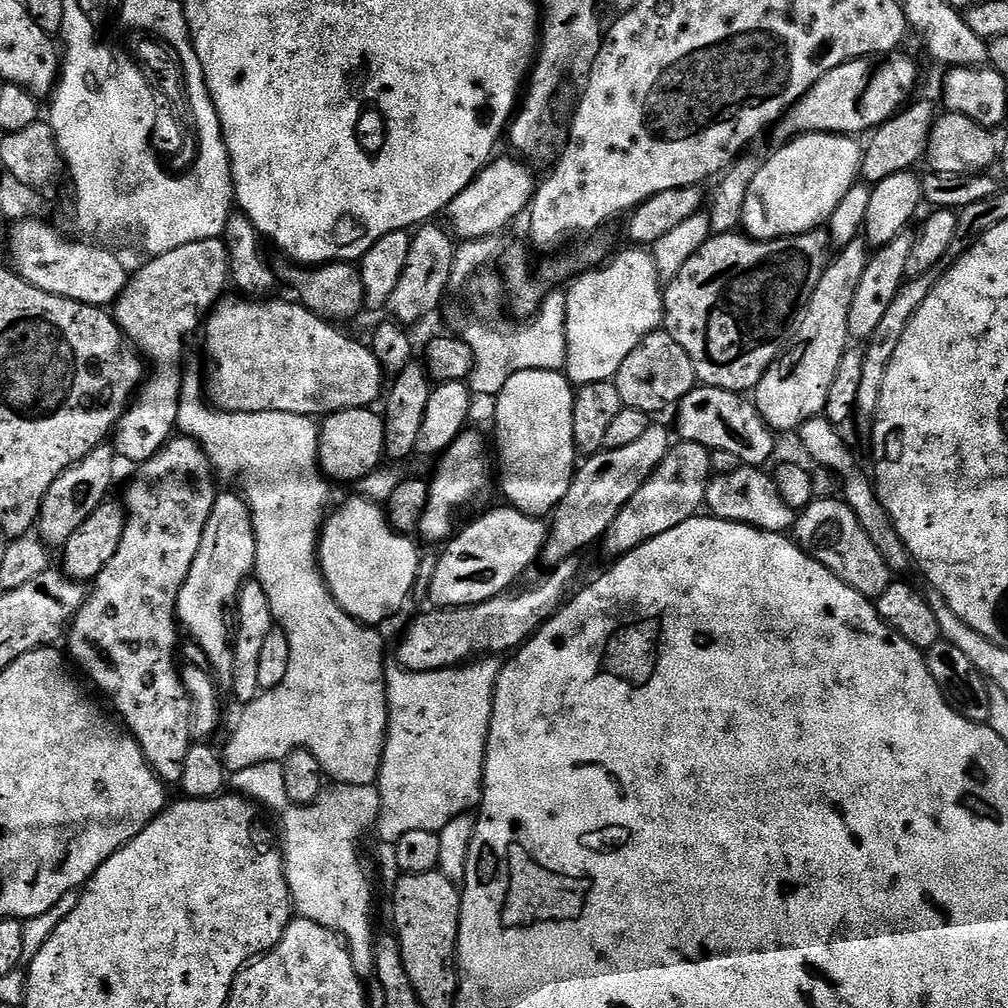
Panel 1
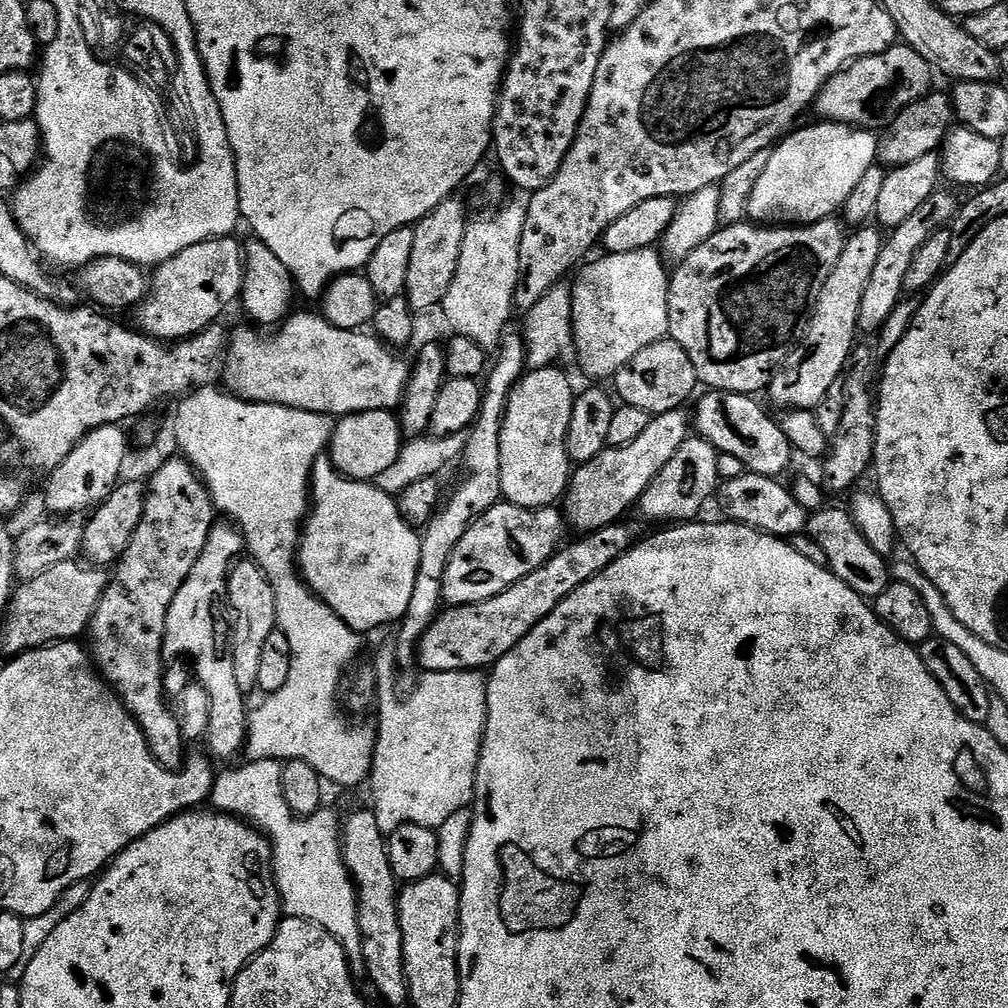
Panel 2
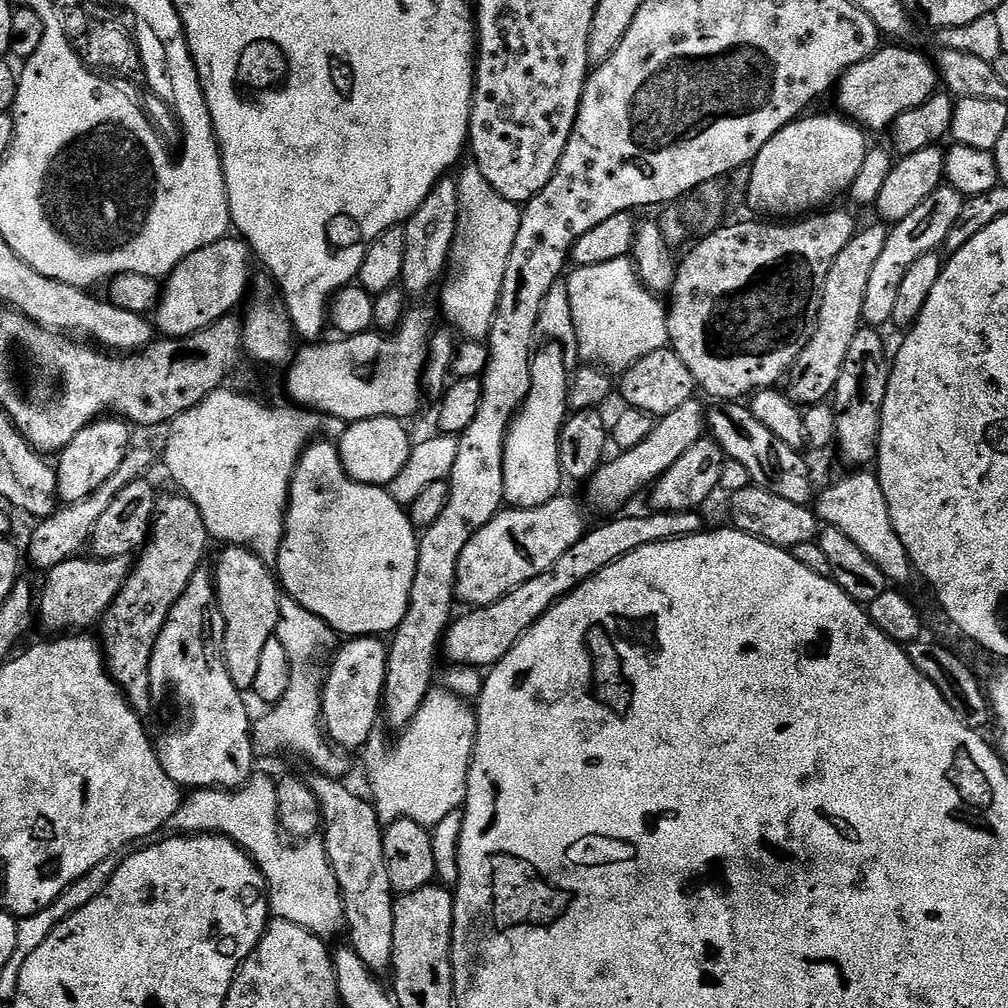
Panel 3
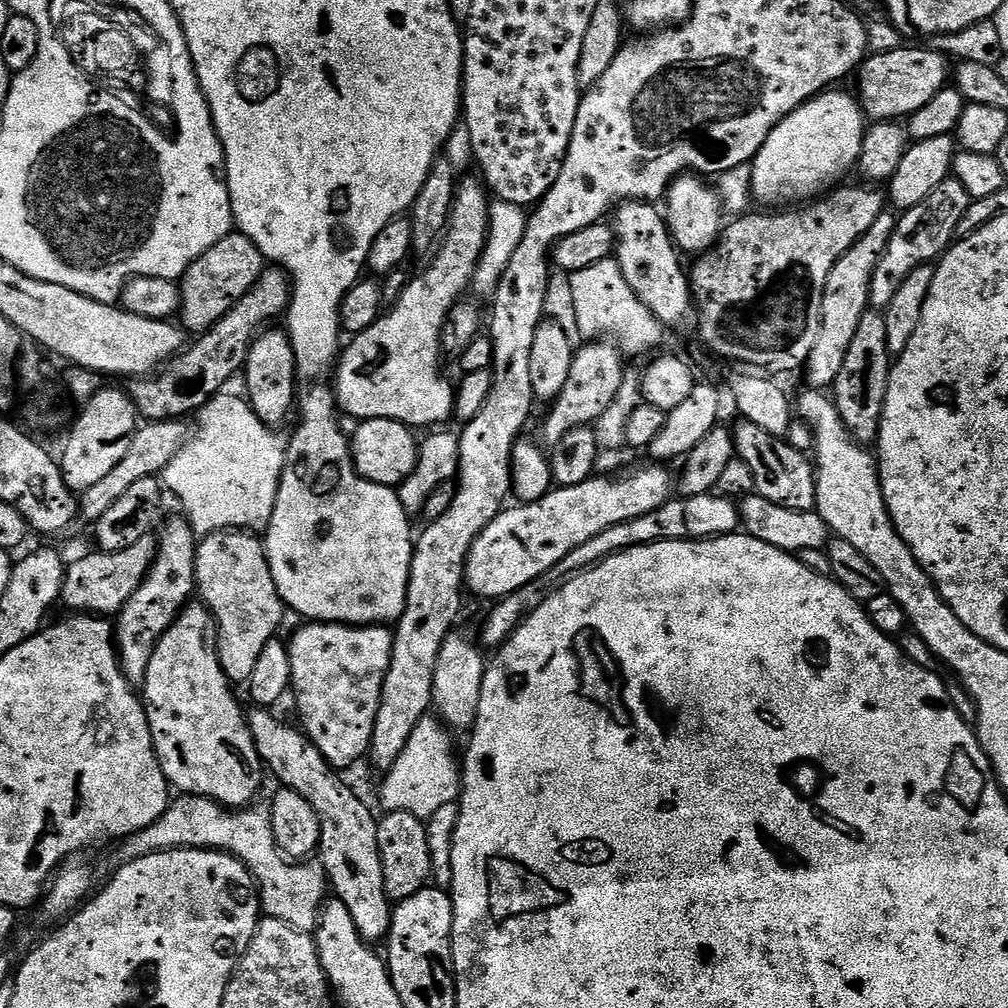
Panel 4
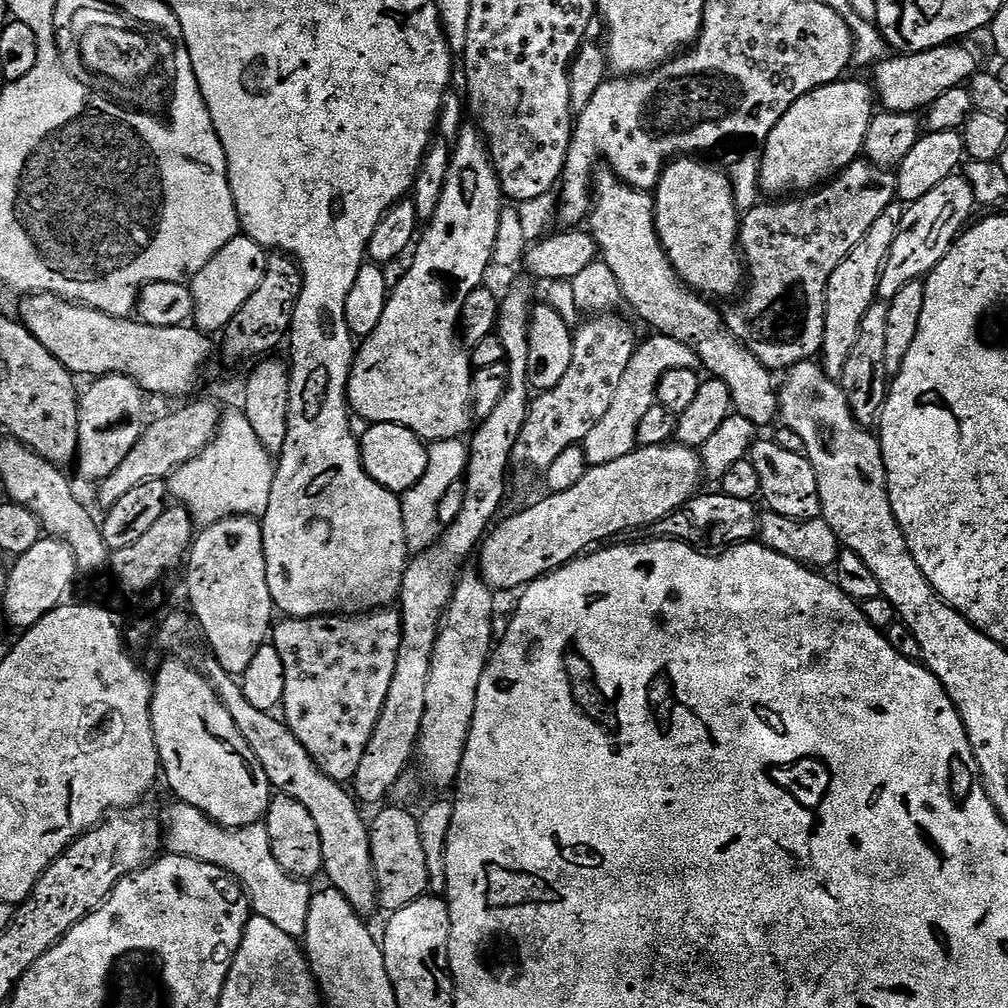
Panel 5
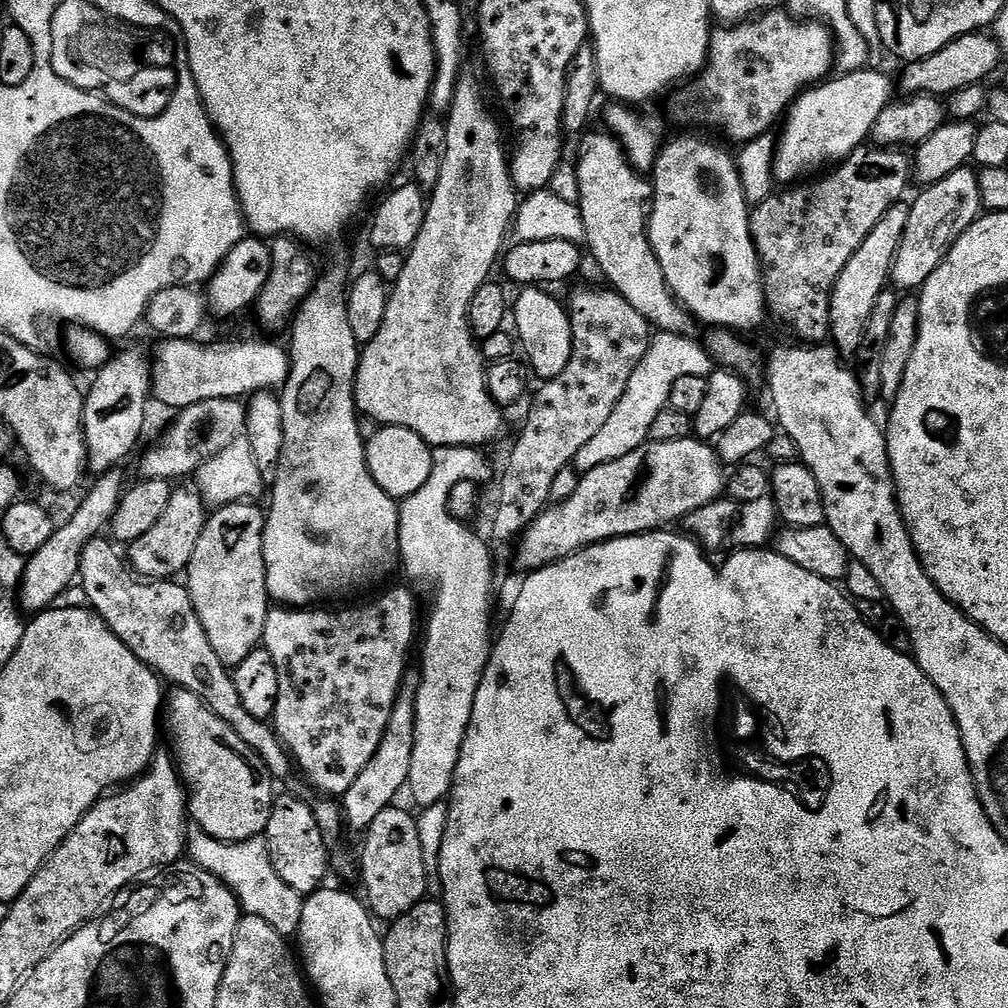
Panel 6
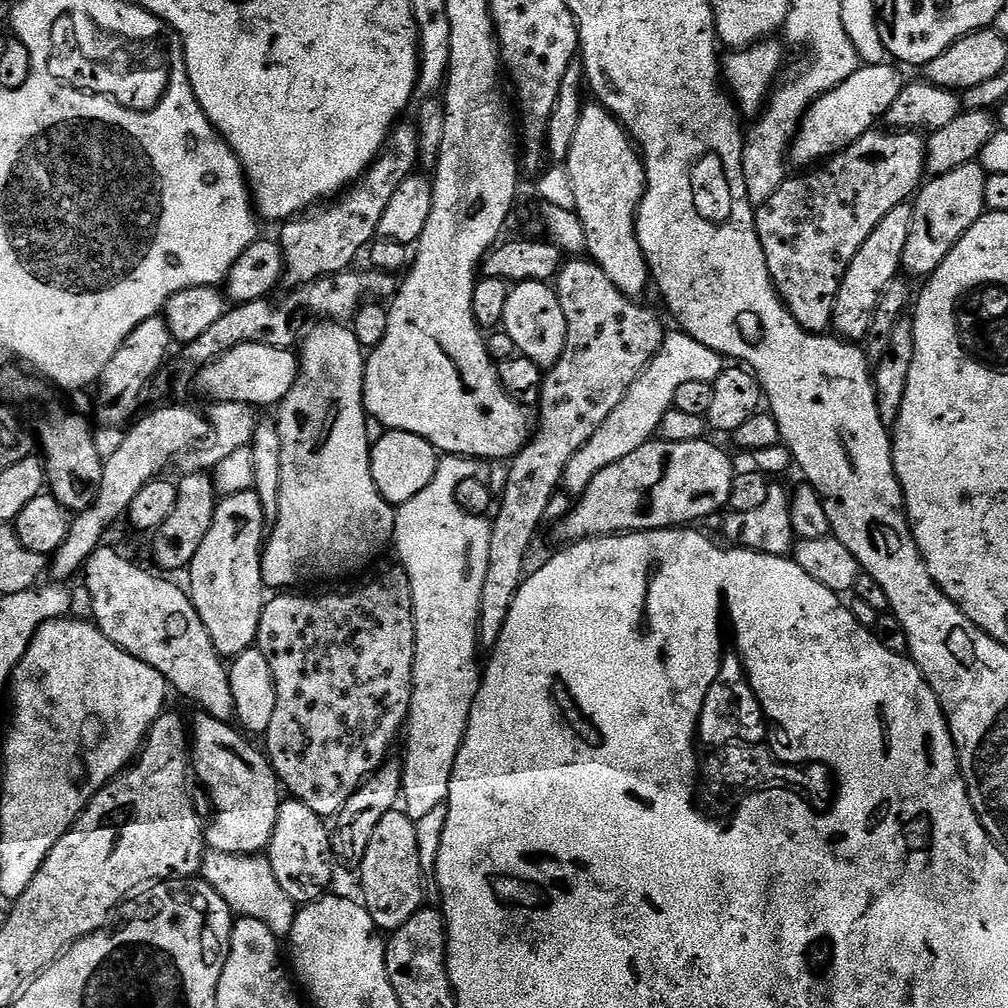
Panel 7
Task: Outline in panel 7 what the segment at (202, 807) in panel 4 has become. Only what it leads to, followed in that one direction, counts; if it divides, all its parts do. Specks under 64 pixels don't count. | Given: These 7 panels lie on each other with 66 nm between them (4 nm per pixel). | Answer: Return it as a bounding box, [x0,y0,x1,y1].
[199,850,298,938]

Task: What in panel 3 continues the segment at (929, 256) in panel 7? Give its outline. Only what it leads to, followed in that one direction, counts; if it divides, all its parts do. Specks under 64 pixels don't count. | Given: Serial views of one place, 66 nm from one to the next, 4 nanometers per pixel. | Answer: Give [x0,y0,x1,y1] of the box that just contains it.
[862,186,965,329]

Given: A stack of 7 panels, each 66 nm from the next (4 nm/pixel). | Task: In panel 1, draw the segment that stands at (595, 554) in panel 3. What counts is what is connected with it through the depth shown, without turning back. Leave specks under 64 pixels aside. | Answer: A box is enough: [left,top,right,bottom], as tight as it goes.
[399,558,580,672]

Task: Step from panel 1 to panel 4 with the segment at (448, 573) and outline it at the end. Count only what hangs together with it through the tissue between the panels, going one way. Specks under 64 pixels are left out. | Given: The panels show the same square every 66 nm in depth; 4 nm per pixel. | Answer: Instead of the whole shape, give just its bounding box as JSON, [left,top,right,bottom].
[464,462,674,602]

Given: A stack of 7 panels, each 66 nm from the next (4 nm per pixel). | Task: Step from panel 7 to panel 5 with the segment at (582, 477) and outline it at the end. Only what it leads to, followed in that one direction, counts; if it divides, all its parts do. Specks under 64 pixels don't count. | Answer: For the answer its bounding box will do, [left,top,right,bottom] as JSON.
[582,334,698,465]

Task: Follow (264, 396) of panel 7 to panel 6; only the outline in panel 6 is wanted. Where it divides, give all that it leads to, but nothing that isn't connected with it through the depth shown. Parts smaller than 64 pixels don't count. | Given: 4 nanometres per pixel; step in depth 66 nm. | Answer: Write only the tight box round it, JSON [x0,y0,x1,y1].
[150,338,290,410]

